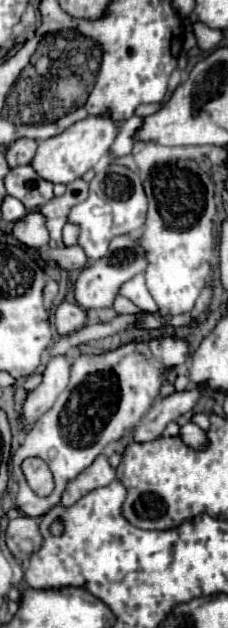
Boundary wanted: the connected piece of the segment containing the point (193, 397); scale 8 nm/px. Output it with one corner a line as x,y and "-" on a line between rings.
194,383
190,389
174,391
174,393
166,395
164,399
156,401
150,407
150,411
144,415
138,429
134,431
134,441
142,443
142,441
154,441
156,437
160,437
164,427
170,421
176,421
180,415
192,411
198,405
202,393
206,393
206,391
208,391
208,387
204,383

